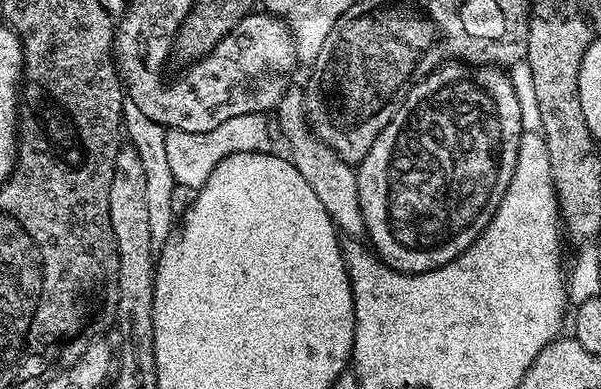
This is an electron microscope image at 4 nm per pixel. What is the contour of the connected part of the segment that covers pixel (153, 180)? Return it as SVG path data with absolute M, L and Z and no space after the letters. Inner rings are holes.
M125 101L123 104L123 120L121 122L123 133L142 159L142 166L146 175L146 208L149 209L150 248L154 256L158 256L166 246L172 233L175 233L176 217L172 214L171 195L175 184L173 173L170 169L166 140L168 130L158 122L144 115L135 104Z

